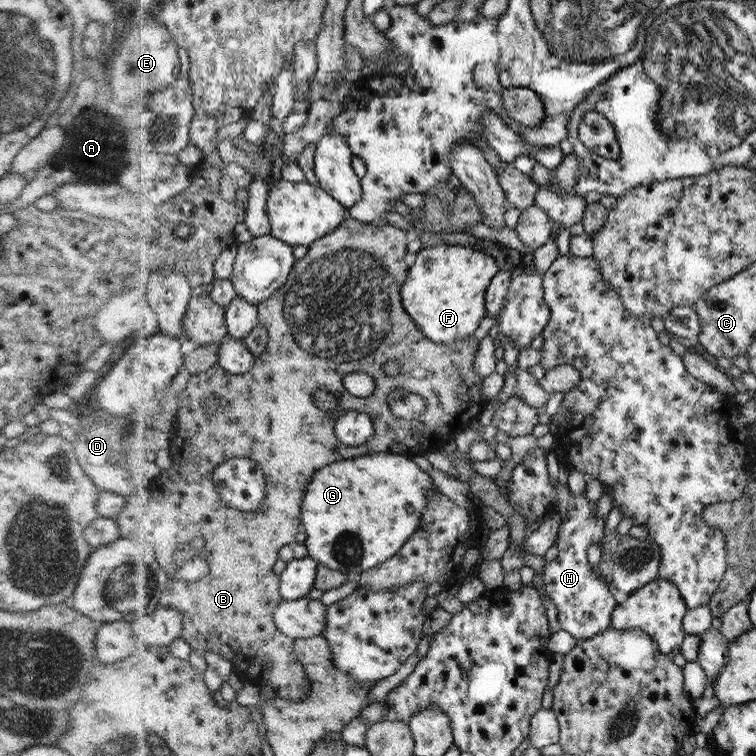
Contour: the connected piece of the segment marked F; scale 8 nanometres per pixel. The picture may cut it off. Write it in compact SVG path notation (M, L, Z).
M441 244L422 247L416 254L416 262L403 286L403 303L408 314L415 319L424 337L434 343L464 342L472 338L472 332L478 328L480 320L486 316L484 310L484 292L492 277L498 273L498 266L492 256L462 245Z

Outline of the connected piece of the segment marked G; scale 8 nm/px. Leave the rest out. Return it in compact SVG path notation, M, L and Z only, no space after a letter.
M379 453L376 456L362 456L362 458L352 458L352 460L344 460L344 462L336 462L326 466L324 470L320 470L320 474L316 474L312 486L308 488L308 498L304 498L304 518L303 526L307 534L307 545L310 549L312 558L315 558L319 563L325 564L334 570L348 572L352 577L359 576L362 572L371 568L383 565L384 561L395 556L407 541L414 536L416 529L422 524L423 512L428 506L430 495L435 490L435 485L432 483L432 478L428 473L420 470L412 460L402 455L393 455L388 453Z

